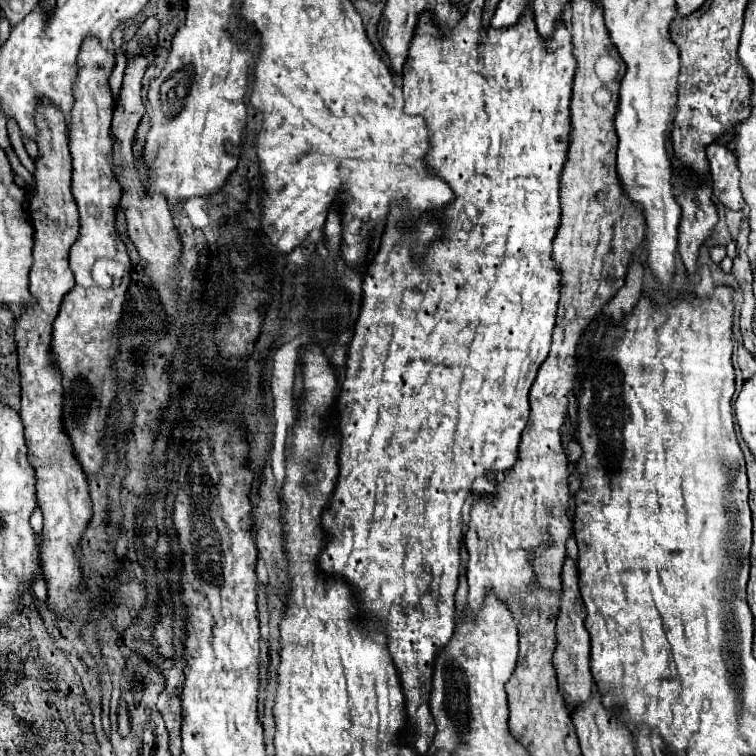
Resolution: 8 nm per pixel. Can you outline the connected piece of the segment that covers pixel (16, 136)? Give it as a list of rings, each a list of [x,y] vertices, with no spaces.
[[[12,118],[7,120],[7,131],[12,147],[14,148],[14,151],[17,157],[19,158],[20,162],[22,163],[22,165],[24,165],[24,167],[26,167],[26,169],[28,169],[28,171],[32,172],[33,174],[35,171],[34,162],[26,152],[26,149],[21,138],[20,129],[16,121]]]

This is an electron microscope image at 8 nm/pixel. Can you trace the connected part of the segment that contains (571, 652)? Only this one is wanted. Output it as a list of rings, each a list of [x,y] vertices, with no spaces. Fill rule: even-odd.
[[[566,557],[564,565],[562,565],[562,595],[560,595],[560,611],[558,611],[558,619],[556,619],[558,645],[554,651],[554,667],[556,667],[558,679],[560,679],[558,683],[564,691],[570,711],[576,703],[586,701],[594,687],[594,679],[590,673],[590,639],[588,639],[588,631],[584,629],[584,619],[586,619],[586,611],[584,611],[584,603],[582,603],[582,597],[578,591],[576,561],[572,557]]]

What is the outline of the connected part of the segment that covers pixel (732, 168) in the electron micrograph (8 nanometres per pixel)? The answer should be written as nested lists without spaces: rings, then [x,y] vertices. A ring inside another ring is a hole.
[[[712,143],[710,147],[706,147],[706,155],[710,163],[714,195],[718,197],[718,201],[732,211],[744,209],[744,199],[738,185],[740,175],[736,167],[736,155],[720,143]]]

